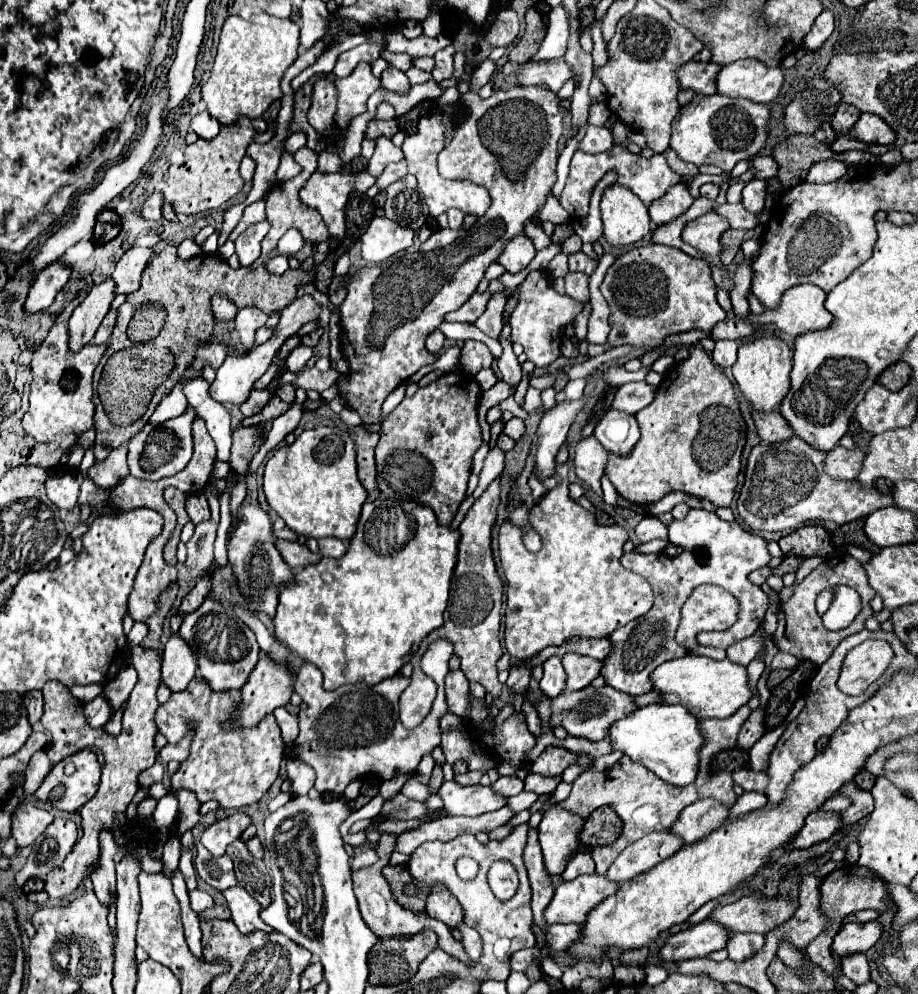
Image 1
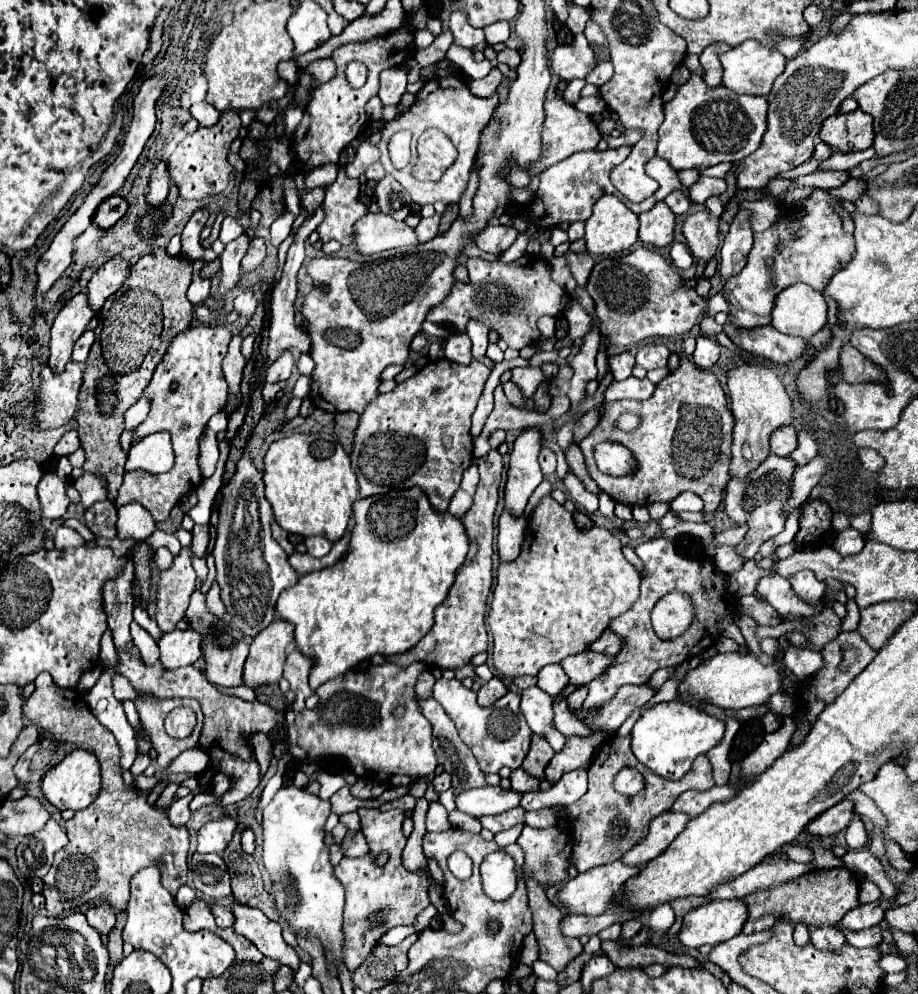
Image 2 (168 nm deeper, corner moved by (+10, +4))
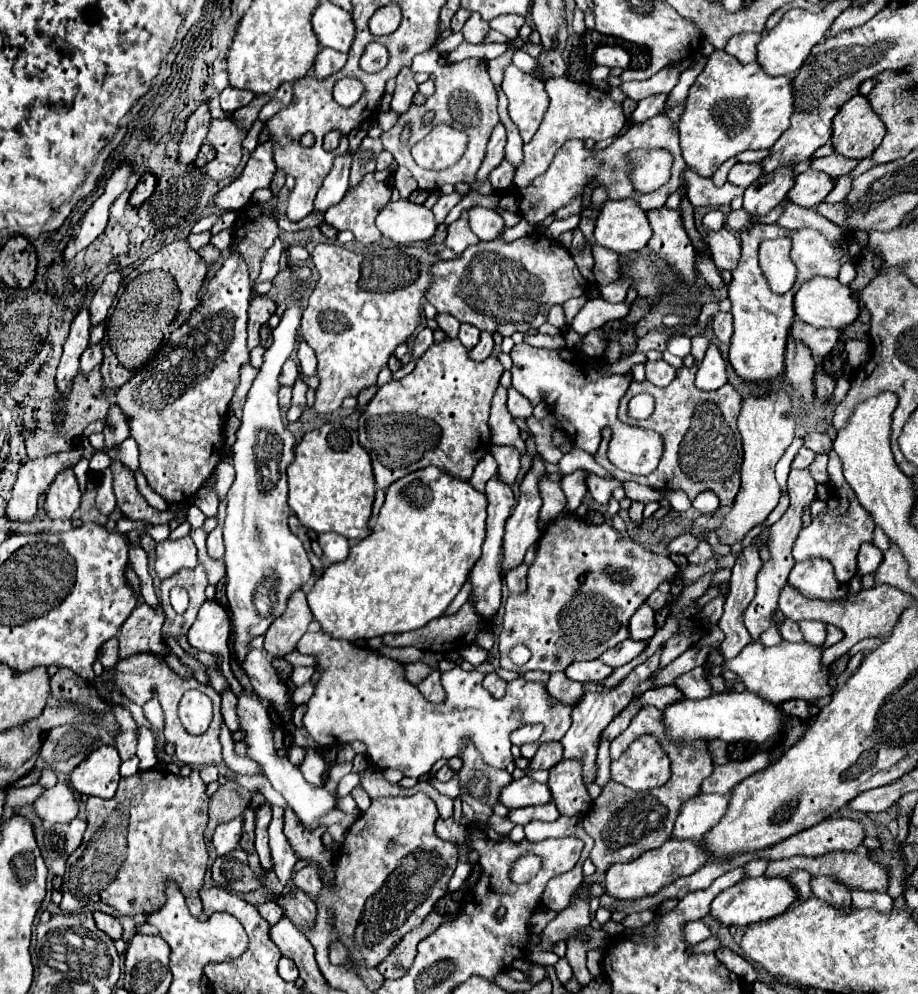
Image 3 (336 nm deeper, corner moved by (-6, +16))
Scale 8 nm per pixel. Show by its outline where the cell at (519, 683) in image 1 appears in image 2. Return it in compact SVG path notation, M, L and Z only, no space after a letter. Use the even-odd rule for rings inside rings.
M494 676L490 682L486 682L478 692L478 704L480 706L492 706L496 700L500 700L508 692L502 678Z

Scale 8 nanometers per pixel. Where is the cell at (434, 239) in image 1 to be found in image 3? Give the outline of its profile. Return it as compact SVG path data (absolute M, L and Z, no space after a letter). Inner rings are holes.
M452 192L452 194L442 194L440 196L440 200L434 204L434 208L432 208L432 212L434 212L434 216L436 216L436 222L438 224L442 224L444 222L444 218L446 218L446 214L458 204L462 200L462 196L458 194L458 192Z

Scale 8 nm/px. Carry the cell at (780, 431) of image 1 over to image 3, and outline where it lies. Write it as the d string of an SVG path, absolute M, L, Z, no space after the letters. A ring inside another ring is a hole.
M810 432L804 436L804 446L816 454L828 454L832 450L832 440L826 434Z

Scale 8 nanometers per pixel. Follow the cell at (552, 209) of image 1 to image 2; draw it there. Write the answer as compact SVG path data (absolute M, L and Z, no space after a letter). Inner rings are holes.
M512 164L510 174L508 174L506 178L508 178L508 182L510 182L512 186L516 186L516 188L526 188L526 186L530 184L530 176L528 176L528 172L520 170L516 164Z

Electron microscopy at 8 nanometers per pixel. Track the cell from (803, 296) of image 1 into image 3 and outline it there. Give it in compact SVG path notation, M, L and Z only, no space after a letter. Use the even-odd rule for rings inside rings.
M816 276L800 286L794 298L794 310L802 322L812 324L816 328L844 328L844 326L850 326L860 314L860 308L852 296L852 290L840 284L836 278L826 278L826 276Z

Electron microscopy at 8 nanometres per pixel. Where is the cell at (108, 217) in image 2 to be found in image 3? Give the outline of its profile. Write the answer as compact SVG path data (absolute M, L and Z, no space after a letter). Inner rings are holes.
M146 174L144 176L144 180L140 180L138 182L138 186L134 188L134 192L130 194L130 204L132 206L142 206L142 202L146 200L146 198L150 198L150 194L154 192L154 188L156 188L156 176L154 174Z

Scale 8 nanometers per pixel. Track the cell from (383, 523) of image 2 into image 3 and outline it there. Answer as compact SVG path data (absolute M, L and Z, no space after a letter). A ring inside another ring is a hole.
M436 466L422 468L396 480L386 490L386 500L372 534L356 542L344 562L336 562L326 568L322 578L318 578L314 588L308 592L310 610L322 630L332 638L356 642L384 634L418 630L430 620L442 616L482 554L486 506L488 498L484 492L474 490L470 482L452 478Z

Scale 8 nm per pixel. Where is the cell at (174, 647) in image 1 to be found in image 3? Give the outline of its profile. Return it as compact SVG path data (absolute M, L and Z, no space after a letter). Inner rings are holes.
M206 600L200 606L196 622L188 630L188 642L202 652L226 656L230 652L228 638L230 638L230 616L226 608L222 608L216 600Z

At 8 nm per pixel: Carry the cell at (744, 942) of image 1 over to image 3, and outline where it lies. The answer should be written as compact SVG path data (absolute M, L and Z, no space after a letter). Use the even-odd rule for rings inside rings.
M792 870L792 874L788 876L788 880L798 888L798 898L810 898L812 890L810 890L810 872L804 870Z

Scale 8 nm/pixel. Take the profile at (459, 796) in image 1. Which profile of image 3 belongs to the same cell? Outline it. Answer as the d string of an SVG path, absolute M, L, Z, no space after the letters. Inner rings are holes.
M524 776L520 780L512 780L508 788L504 788L500 802L508 808L524 808L524 806L538 806L538 804L548 804L552 802L552 792L548 784L540 784L532 780L530 776Z

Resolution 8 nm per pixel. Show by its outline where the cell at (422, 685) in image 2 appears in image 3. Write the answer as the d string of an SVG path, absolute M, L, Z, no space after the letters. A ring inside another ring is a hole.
M410 662L410 664L404 664L404 672L406 672L404 678L406 678L410 684L418 684L420 680L424 680L424 676L426 676L428 672L432 672L432 668L426 666L426 664L422 664L422 662Z

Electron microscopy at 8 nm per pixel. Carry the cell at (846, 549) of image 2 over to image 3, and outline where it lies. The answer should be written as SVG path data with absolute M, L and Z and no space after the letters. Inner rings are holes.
M864 543L858 552L857 573L860 576L873 573L881 563L883 553L872 543Z

